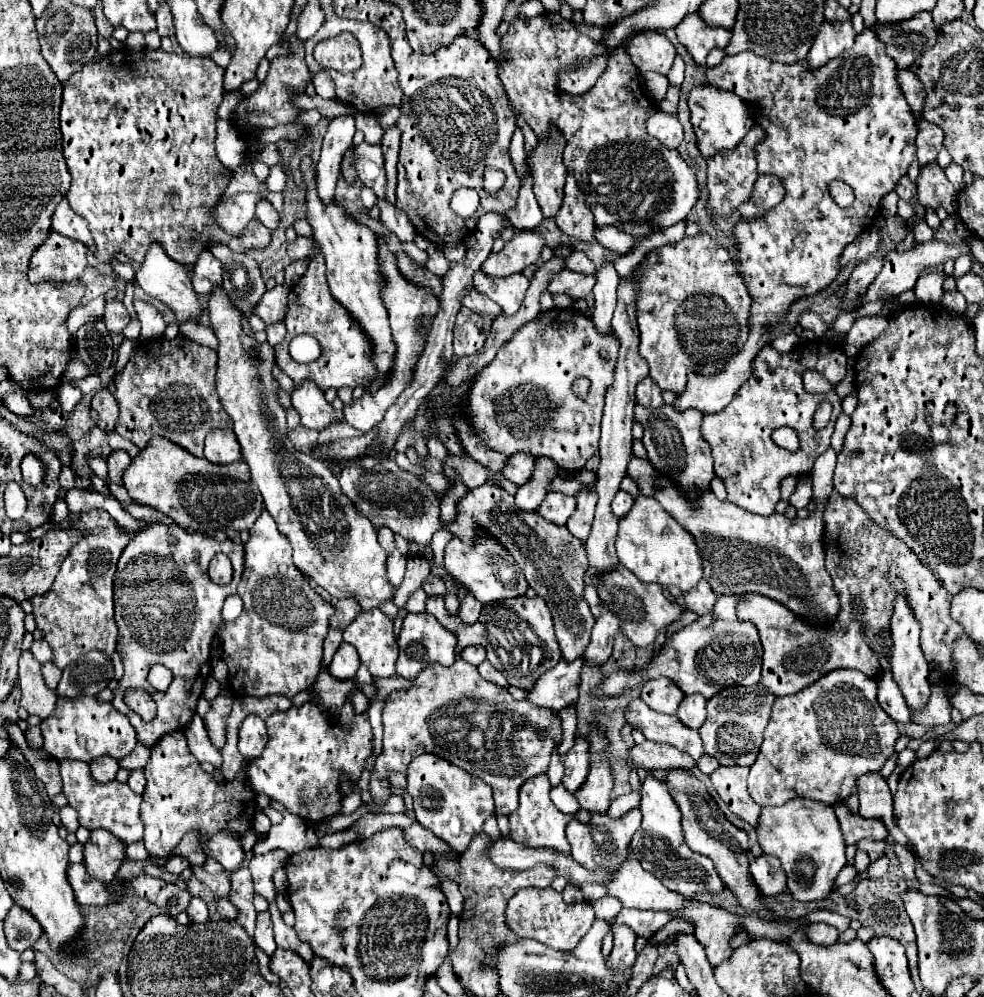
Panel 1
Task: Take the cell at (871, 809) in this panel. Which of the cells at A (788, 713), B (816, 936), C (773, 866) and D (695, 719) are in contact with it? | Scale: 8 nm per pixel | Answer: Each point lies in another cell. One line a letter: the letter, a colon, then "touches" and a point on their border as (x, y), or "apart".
A: touches (861, 776)
B: apart
C: apart
D: apart

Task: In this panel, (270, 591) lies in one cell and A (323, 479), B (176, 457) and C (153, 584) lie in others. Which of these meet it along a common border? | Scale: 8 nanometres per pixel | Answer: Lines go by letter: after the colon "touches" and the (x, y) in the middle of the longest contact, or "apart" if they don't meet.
A: touches (285, 537)
B: touches (255, 520)
C: touches (243, 567)

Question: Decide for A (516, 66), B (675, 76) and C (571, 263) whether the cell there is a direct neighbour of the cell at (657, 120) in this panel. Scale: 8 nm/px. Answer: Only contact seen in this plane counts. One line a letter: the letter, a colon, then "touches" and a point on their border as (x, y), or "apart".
A: touches (653, 136)
B: apart
C: apart

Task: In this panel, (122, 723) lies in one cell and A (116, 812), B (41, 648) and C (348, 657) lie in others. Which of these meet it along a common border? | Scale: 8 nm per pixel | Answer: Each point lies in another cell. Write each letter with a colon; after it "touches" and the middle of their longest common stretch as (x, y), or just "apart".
A: touches (75, 759)
B: apart
C: apart

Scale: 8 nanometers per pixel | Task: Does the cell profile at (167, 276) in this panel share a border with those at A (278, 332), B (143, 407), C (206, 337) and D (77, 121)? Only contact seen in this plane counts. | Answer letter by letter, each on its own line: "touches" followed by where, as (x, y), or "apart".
A: apart
B: touches (170, 339)
C: touches (182, 323)
D: touches (165, 251)

